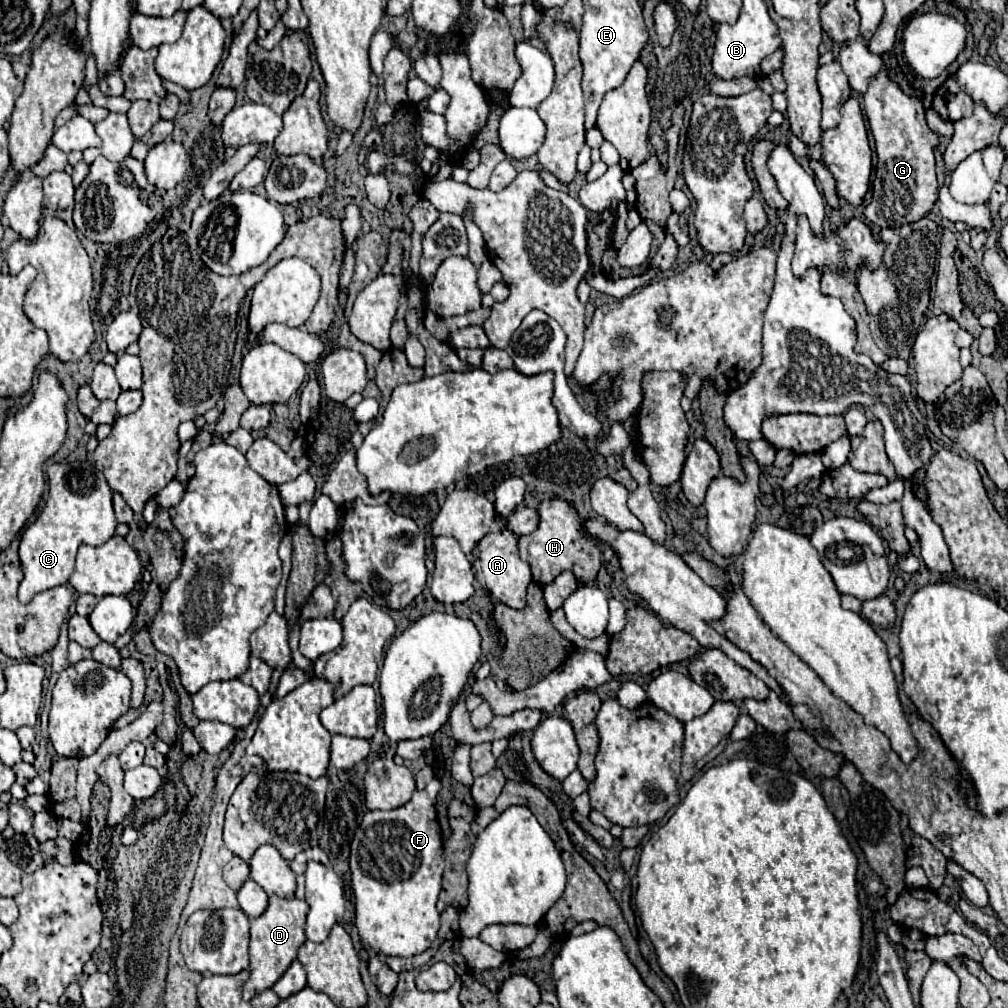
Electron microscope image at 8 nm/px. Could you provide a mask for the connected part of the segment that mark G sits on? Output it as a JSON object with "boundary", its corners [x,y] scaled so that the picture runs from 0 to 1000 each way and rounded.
{"boundary":[[[873,71],[867,81],[863,81],[861,91],[857,93],[857,107],[861,115],[863,129],[869,141],[869,179],[865,200],[857,206],[857,214],[873,224],[887,226],[909,220],[917,216],[929,196],[931,196],[931,181],[929,181],[929,159],[927,147],[931,145],[931,133],[927,133],[919,125],[919,115],[915,101],[911,97],[899,95],[881,75]]]}

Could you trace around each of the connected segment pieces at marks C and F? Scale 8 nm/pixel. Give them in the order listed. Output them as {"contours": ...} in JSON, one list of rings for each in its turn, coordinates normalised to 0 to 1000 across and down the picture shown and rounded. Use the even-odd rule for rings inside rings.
{"contours":[[[[89,458],[52,460],[48,464],[48,492],[34,518],[22,528],[18,554],[24,575],[18,583],[18,595],[30,597],[38,587],[62,581],[73,567],[73,552],[79,540],[99,542],[113,532],[115,512],[111,504],[111,486],[103,470]]],[[[435,772],[423,778],[421,784],[411,784],[411,790],[391,804],[367,804],[361,808],[355,825],[349,833],[347,863],[351,885],[352,918],[355,927],[373,944],[383,948],[413,948],[421,944],[433,931],[437,921],[437,907],[433,893],[437,887],[437,873],[440,865],[438,826],[434,811],[433,796],[438,783]]]]}

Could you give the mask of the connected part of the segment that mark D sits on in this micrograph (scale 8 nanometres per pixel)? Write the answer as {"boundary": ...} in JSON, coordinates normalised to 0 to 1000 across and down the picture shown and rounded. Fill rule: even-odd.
{"boundary":[[[268,889],[268,897],[264,905],[252,913],[248,913],[248,970],[242,974],[240,990],[248,992],[252,986],[258,986],[270,980],[278,968],[286,962],[286,958],[294,952],[296,940],[304,935],[302,915],[306,907],[306,897],[302,893]]]}

